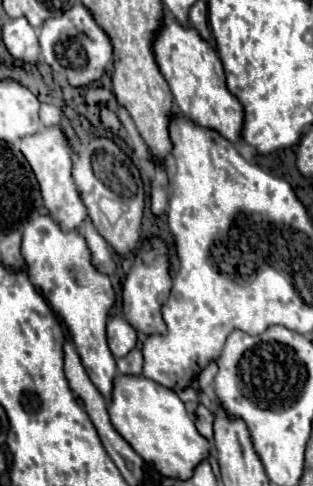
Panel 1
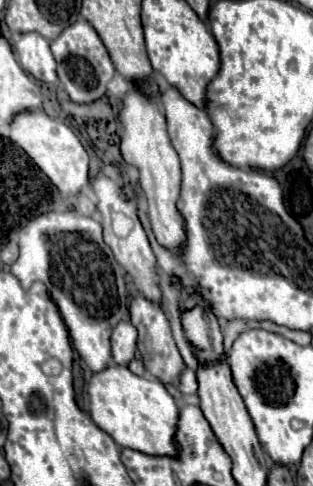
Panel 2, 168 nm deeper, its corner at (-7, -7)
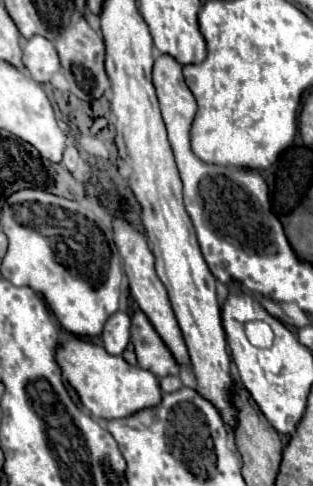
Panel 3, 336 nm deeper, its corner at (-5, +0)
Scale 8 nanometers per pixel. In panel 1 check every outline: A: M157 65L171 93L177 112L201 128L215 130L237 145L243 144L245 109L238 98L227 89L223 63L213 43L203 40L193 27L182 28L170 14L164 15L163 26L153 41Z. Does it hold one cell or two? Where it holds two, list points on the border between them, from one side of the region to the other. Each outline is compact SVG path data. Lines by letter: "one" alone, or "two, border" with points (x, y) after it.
A: one

